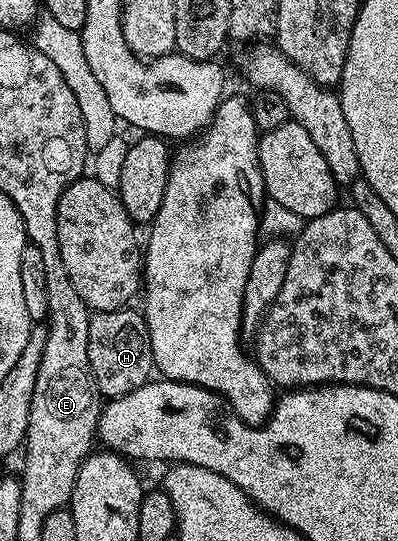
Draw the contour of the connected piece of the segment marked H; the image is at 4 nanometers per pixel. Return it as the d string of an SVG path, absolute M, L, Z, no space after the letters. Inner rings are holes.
M133 308L98 310L90 313L87 356L93 369L93 378L97 382L97 389L106 399L133 394L135 388L150 381L155 370L144 313L137 311L136 314Z

